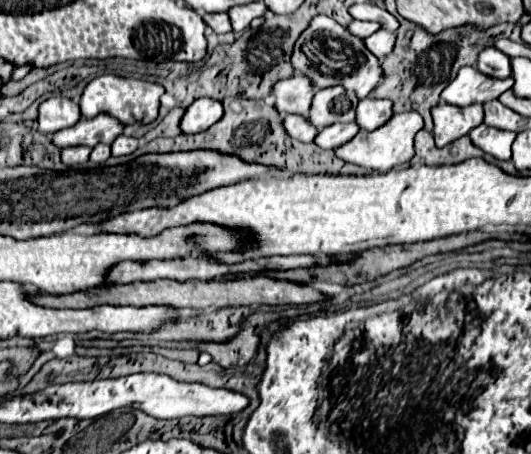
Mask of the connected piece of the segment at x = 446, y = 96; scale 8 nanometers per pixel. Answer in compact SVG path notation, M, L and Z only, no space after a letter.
M476 66L460 68L458 76L440 94L440 100L456 106L470 106L476 102L484 104L496 100L504 90L510 90L512 86L514 86L512 76L506 80L496 80L482 74Z

